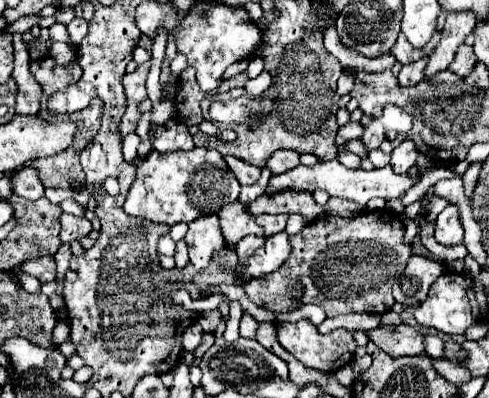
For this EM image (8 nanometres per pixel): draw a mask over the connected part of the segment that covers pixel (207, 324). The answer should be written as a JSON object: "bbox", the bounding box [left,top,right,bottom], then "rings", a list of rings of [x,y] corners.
{"bbox":[198,311,222,333],"rings":[[[206,311],[206,313],[202,313],[200,319],[198,319],[198,323],[202,325],[202,329],[204,329],[206,333],[214,333],[216,327],[220,325],[220,321],[222,321],[220,311]]]}

